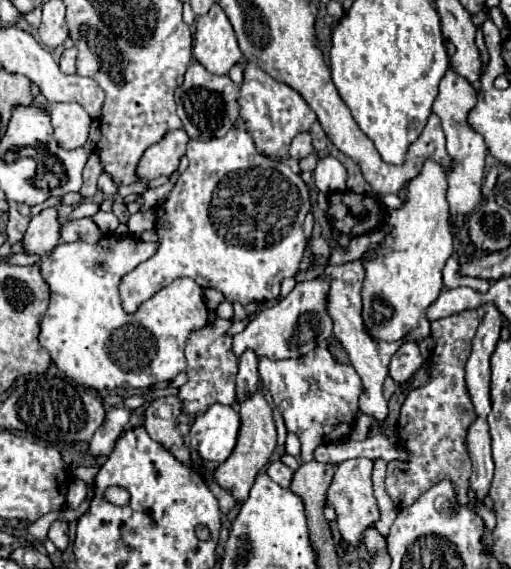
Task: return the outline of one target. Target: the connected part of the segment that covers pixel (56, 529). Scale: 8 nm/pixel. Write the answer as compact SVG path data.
M54 521L50 531L48 531L48 539L56 545L58 551L66 551L66 547L68 547L68 525L62 521Z

